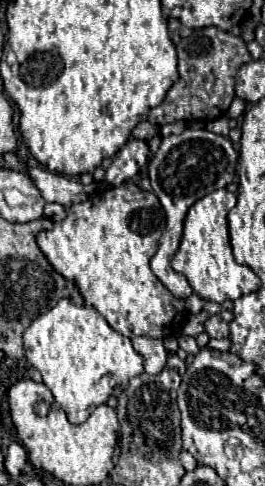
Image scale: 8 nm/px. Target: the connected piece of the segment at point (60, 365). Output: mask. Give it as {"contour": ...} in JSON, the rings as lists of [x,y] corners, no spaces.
{"contour":[[[60,299],[56,307],[30,323],[30,327],[24,331],[24,351],[28,363],[40,371],[44,385],[52,391],[56,403],[66,411],[70,423],[84,423],[98,405],[108,401],[110,395],[120,395],[128,387],[130,377],[144,371],[142,357],[134,351],[128,337],[116,333],[94,307],[78,307],[70,299]]]}

